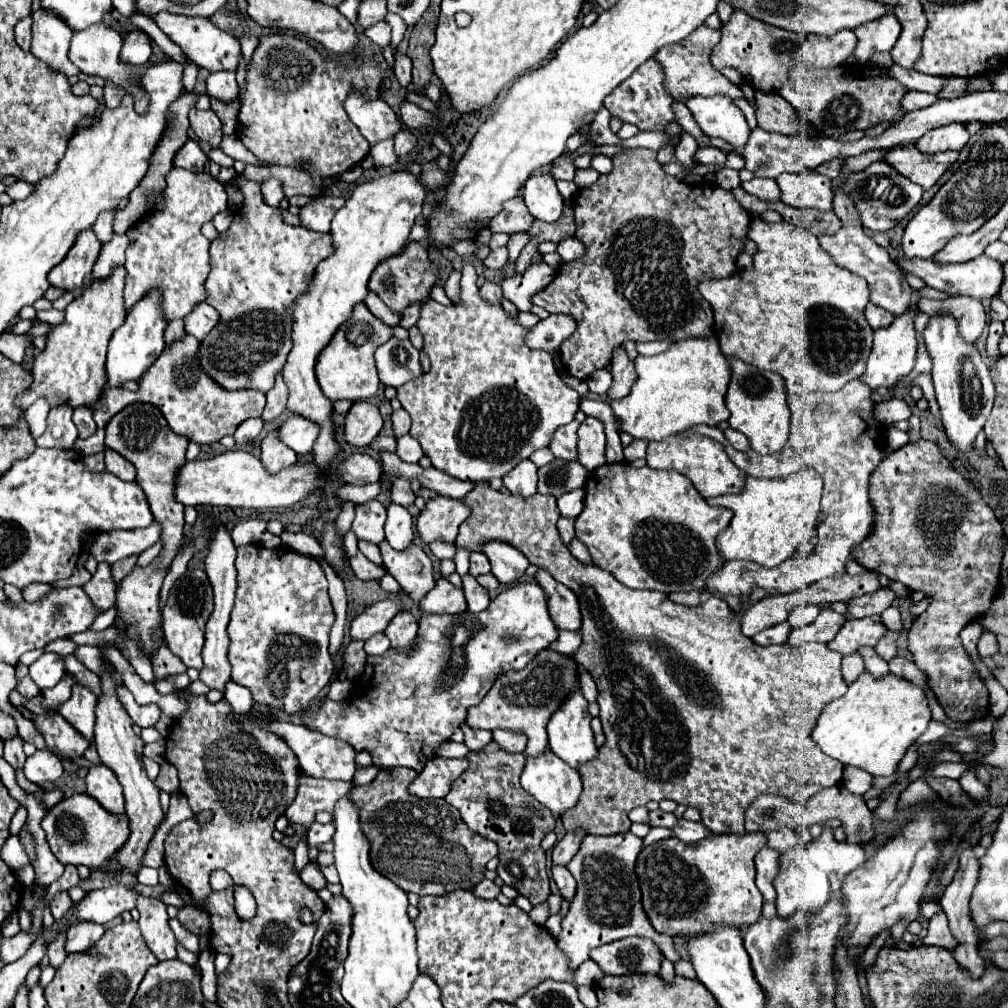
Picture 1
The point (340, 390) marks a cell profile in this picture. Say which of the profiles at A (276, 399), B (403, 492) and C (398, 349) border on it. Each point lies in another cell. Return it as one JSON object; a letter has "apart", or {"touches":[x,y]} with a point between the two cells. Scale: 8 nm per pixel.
{"A":"apart","B":"apart","C":{"touches":[375,360]}}

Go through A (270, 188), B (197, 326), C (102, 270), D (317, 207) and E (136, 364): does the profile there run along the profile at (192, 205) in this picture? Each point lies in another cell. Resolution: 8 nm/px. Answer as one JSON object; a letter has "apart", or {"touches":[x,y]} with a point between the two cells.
{"A":"apart","B":{"touches":[192,308]},"C":{"touches":[126,248]},"D":"apart","E":{"touches":[159,304]}}

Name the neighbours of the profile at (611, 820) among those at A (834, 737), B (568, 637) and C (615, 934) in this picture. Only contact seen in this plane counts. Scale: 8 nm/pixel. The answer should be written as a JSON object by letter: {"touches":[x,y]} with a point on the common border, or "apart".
{"A":{"touches":[815,725]},"B":{"touches":[581,642]},"C":{"touches":[608,834]}}

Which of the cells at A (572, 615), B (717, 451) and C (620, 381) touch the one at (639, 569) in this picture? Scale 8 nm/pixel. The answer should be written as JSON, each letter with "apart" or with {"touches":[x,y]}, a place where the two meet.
{"A":"apart","B":{"touches":[682,474]},"C":"apart"}

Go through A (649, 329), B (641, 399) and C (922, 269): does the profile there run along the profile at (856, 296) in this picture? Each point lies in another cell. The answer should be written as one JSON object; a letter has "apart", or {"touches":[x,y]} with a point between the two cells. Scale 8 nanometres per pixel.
{"A":{"touches":[707,300]},"B":{"touches":[720,346]},"C":"apart"}

